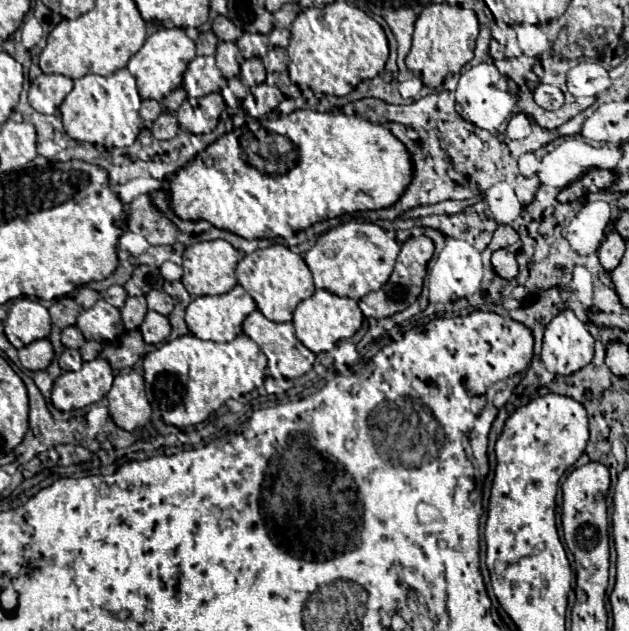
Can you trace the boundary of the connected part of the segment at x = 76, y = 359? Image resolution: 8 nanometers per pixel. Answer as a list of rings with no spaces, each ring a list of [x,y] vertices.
[[[66,348],[58,359],[60,368],[64,372],[78,372],[82,368],[82,360],[78,350]]]

